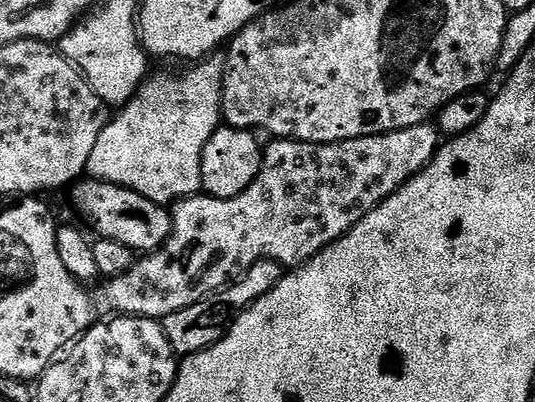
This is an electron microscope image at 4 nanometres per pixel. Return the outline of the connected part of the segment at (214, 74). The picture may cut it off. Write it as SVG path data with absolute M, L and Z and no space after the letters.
M211 56L199 61L197 64L191 65L189 68L182 68L179 74L151 73L137 92L135 92L133 100L121 107L121 109L111 117L110 122L104 128L104 132L100 132L95 146L92 147L92 156L86 165L89 177L99 182L111 182L117 186L126 186L129 190L140 192L140 196L155 199L163 204L173 204L179 202L181 198L190 198L193 194L199 193L199 191L202 190L202 157L204 156L204 144L208 144L208 140L212 140L212 136L224 122L222 117L223 69L223 59L218 56Z

